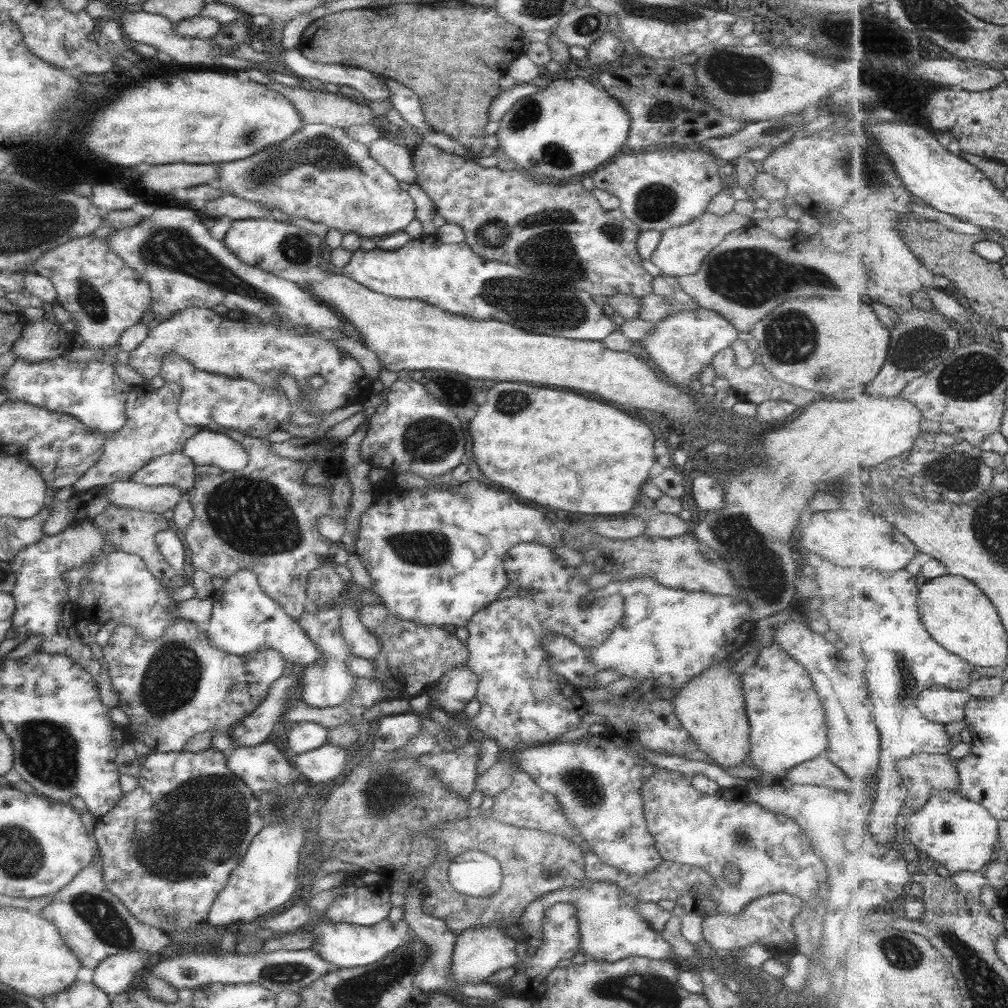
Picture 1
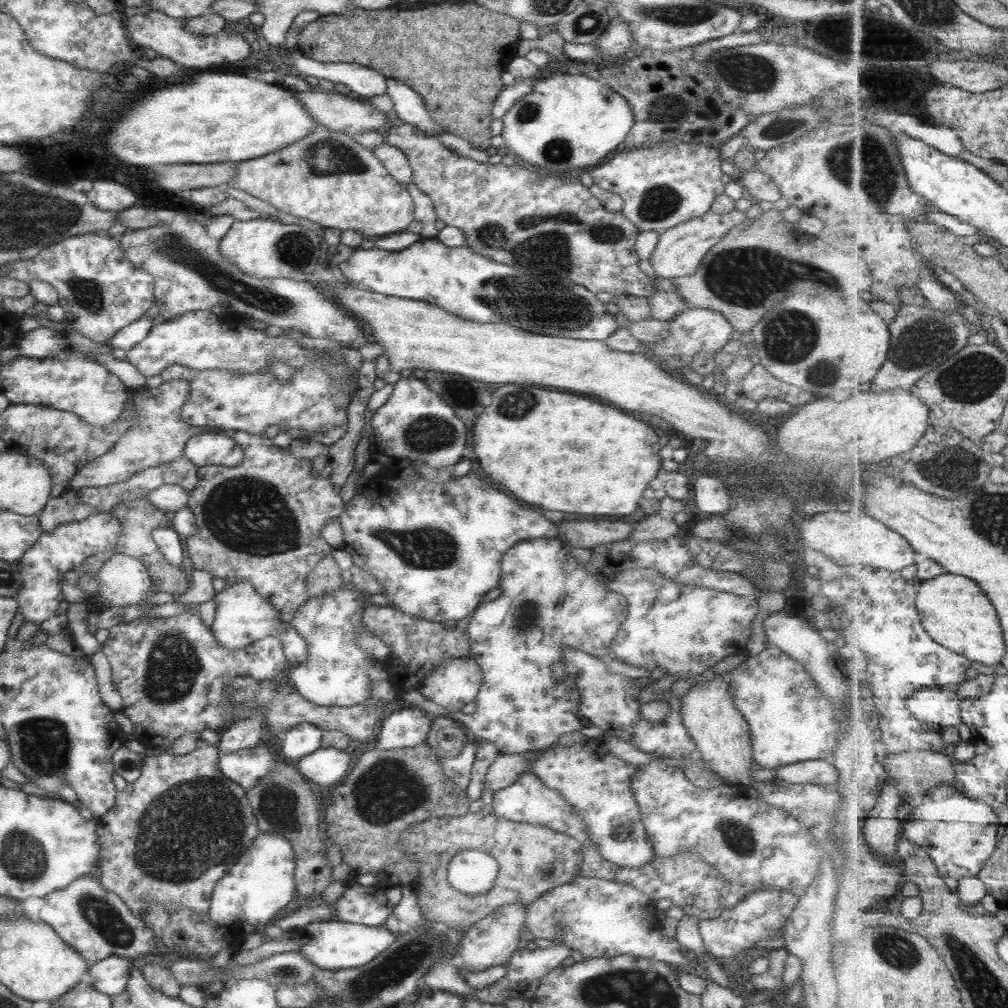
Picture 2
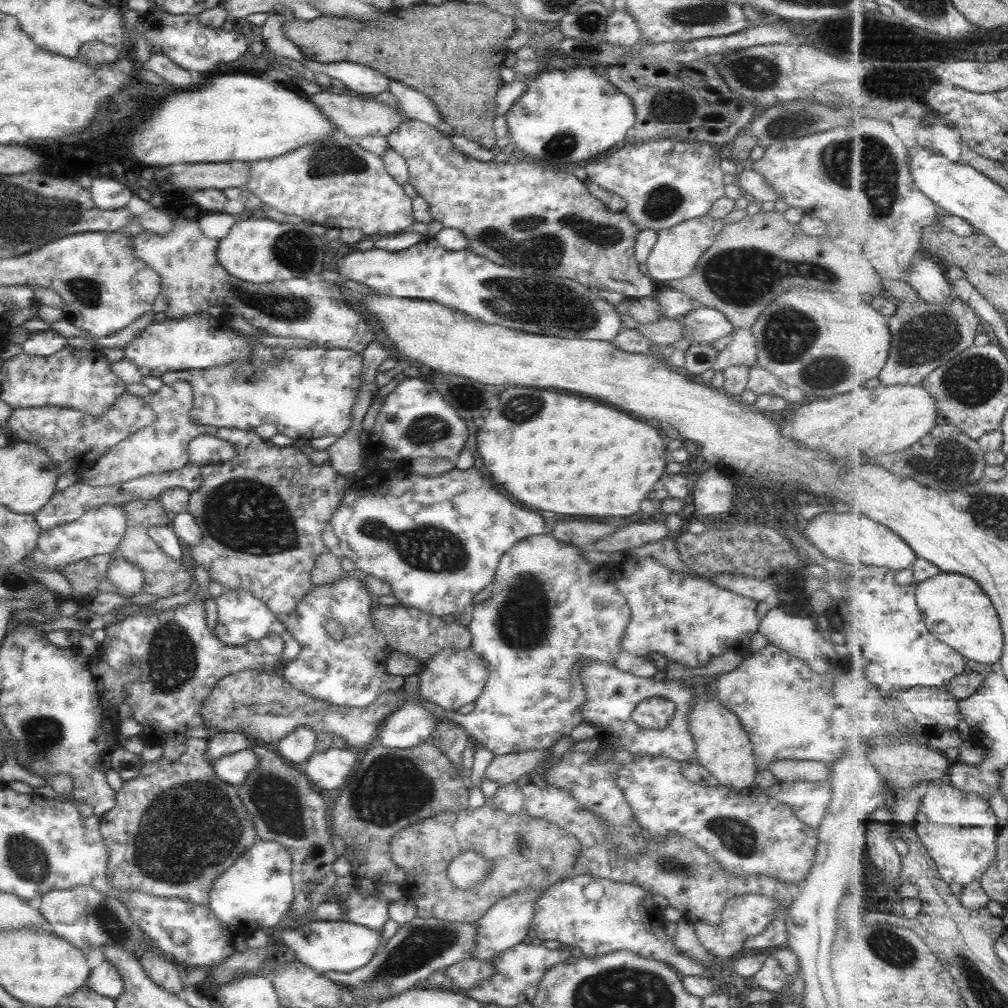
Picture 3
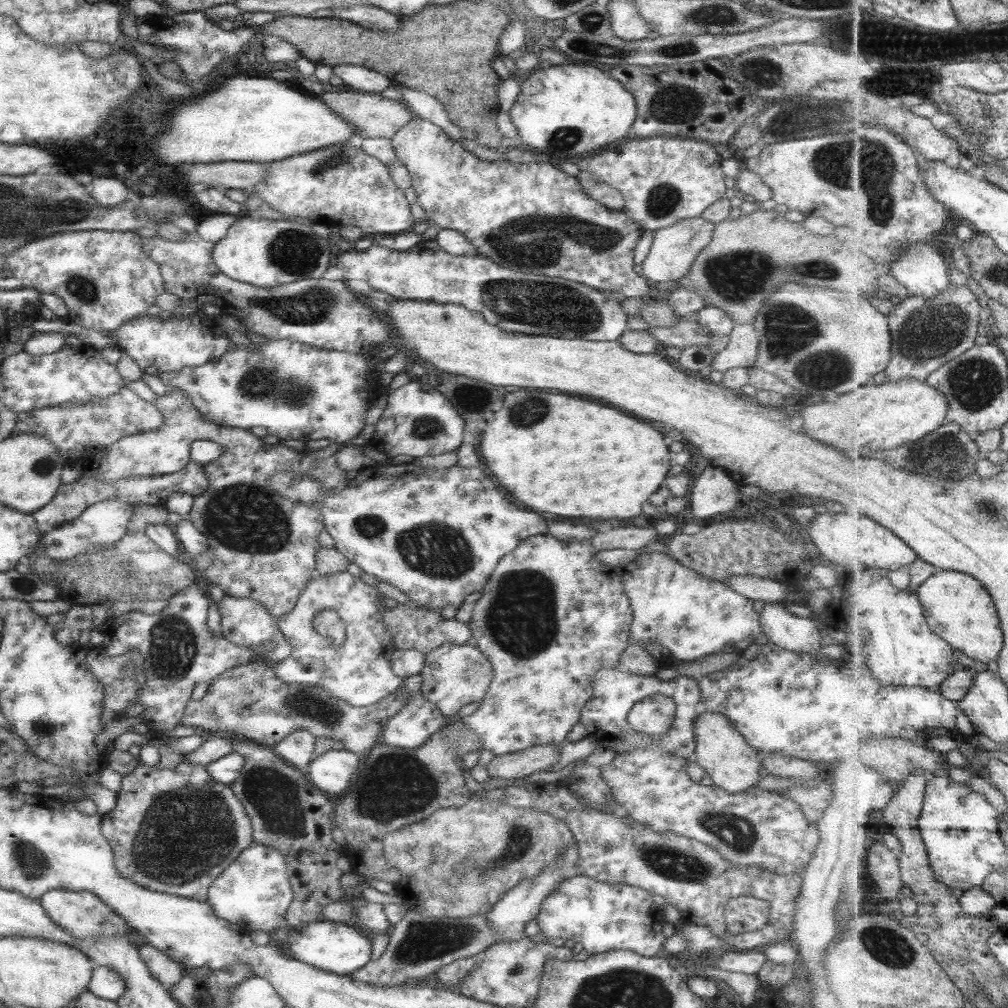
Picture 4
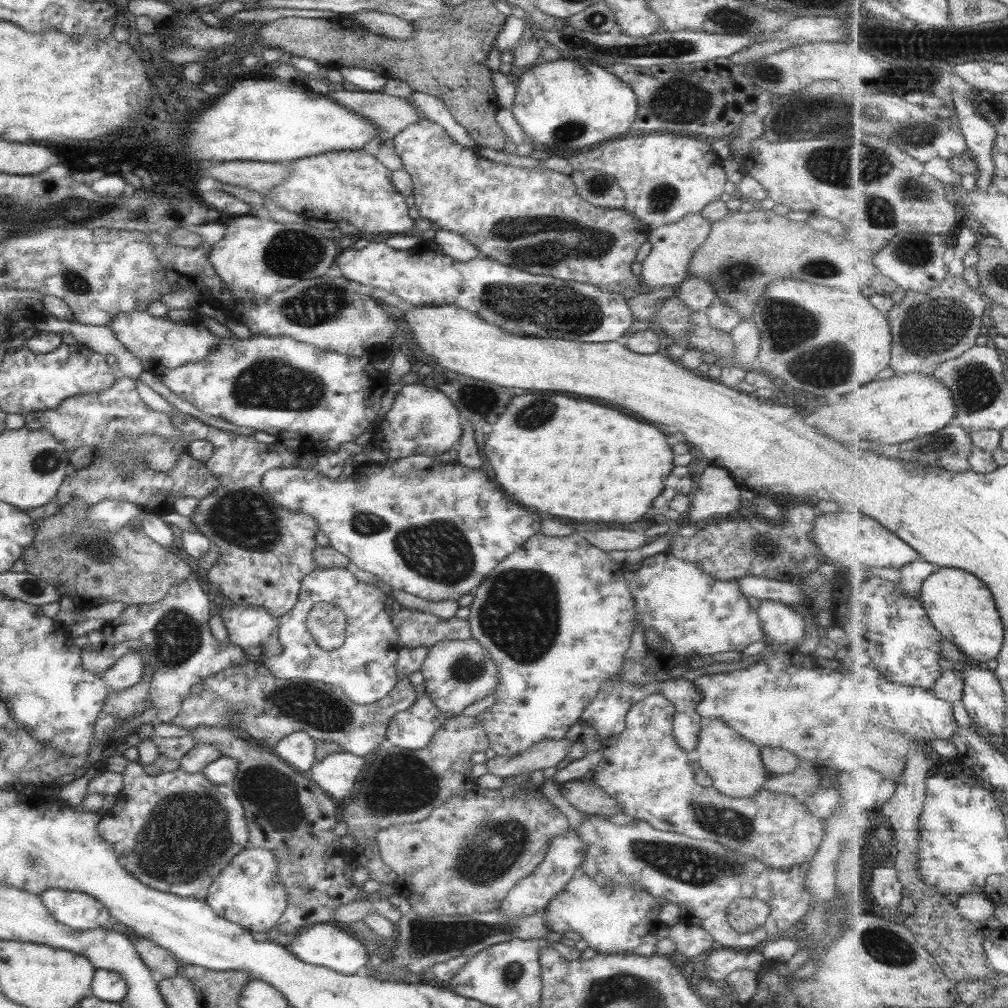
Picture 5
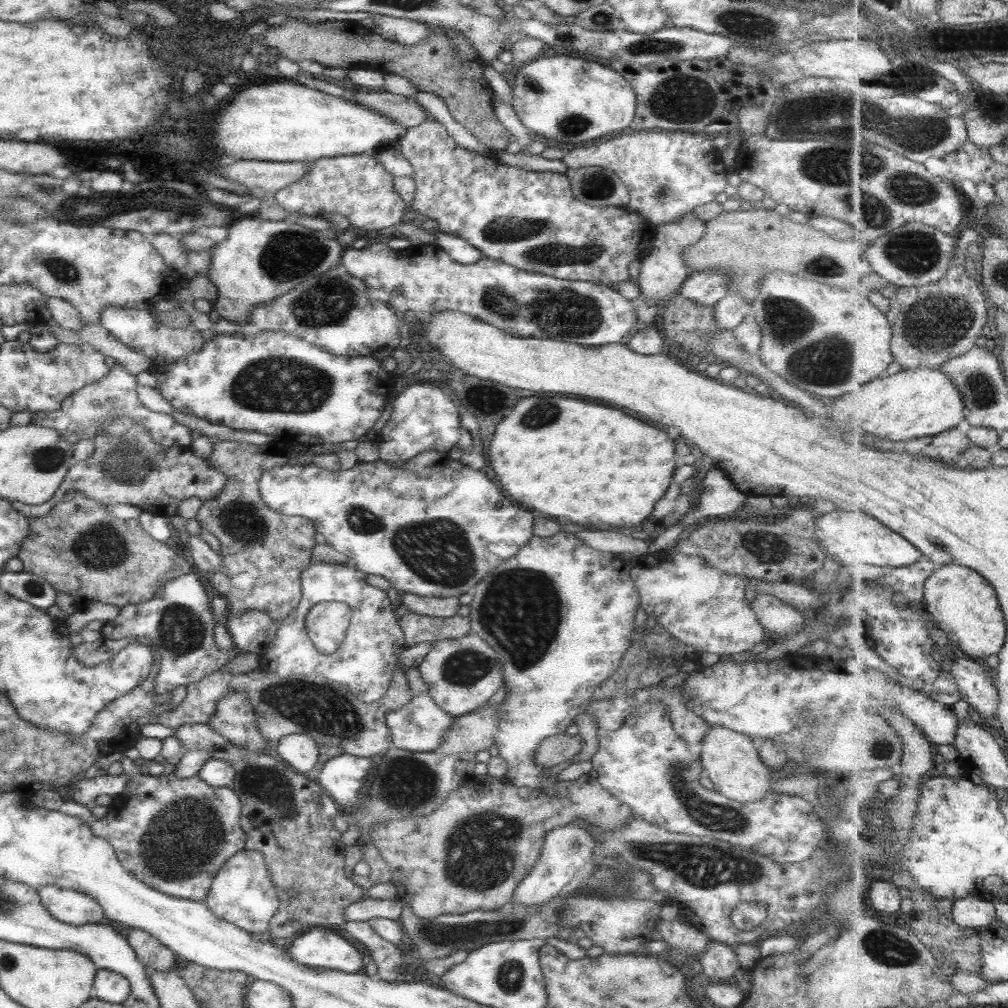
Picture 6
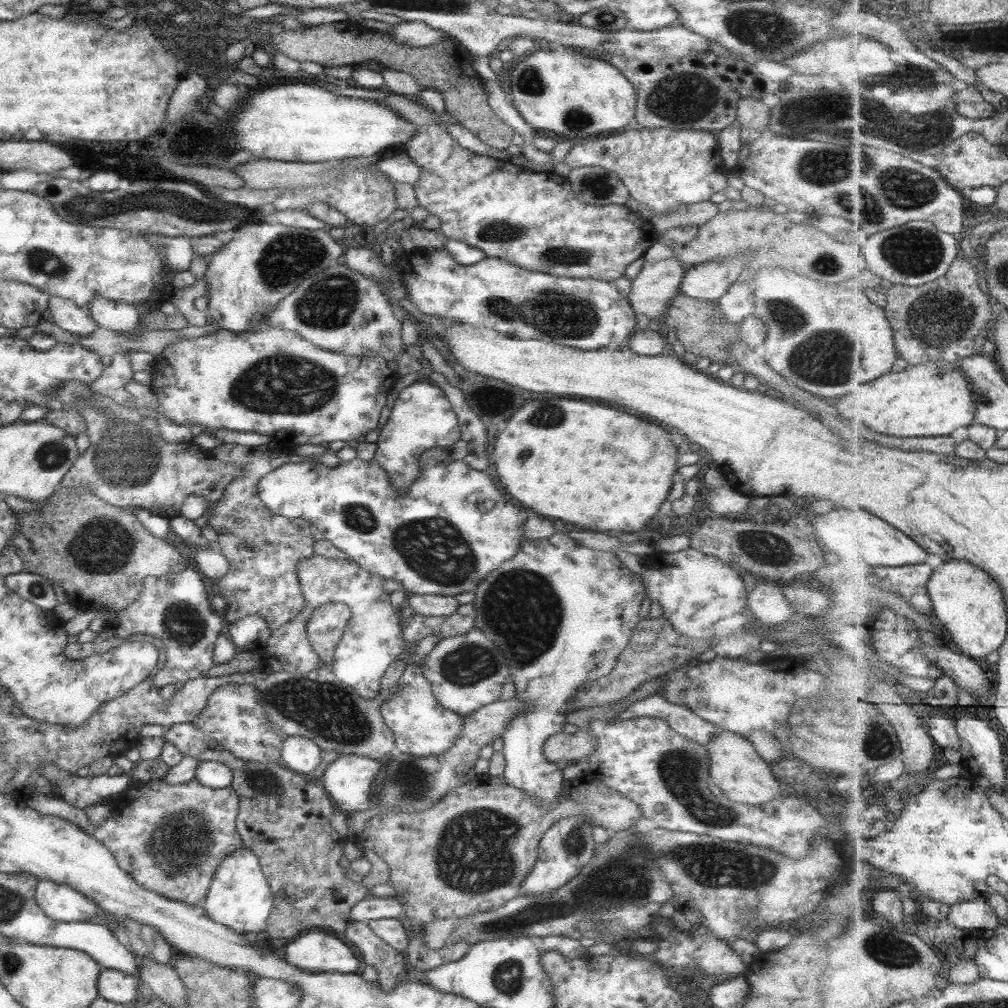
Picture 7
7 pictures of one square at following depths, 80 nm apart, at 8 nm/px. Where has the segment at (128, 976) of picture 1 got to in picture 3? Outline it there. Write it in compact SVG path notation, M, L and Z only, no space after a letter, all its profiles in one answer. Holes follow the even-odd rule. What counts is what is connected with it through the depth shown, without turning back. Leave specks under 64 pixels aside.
M107 961L100 962L90 969L85 986L91 992L110 999L117 998L121 993L124 993L124 983L116 966Z

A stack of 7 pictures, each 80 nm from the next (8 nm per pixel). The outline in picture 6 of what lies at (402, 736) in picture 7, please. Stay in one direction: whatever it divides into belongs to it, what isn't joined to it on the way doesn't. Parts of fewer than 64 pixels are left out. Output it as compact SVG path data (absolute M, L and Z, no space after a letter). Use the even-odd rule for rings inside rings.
M416 667L405 669L404 675L412 695L405 706L397 710L390 710L385 714L390 742L399 750L408 750L414 753L435 750L440 745L440 740L446 730L450 727L453 716L447 714L436 702L433 702Z

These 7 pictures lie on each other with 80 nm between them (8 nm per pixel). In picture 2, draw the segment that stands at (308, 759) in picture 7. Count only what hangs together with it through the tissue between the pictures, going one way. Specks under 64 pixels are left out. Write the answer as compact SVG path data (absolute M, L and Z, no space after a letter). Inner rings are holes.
M301 723L292 726L286 730L279 738L281 740L281 756L283 761L295 762L298 758L311 754L319 748L319 740L321 740L321 729L316 726ZM289 758L289 760L285 760Z

